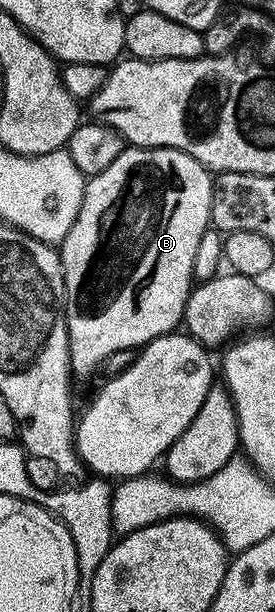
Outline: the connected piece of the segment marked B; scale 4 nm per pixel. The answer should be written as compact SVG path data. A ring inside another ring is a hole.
M137 147L123 148L122 154L100 175L89 178L86 190L82 196L82 206L64 239L57 246L58 258L62 264L64 275L64 287L66 288L66 326L68 327L68 347L70 348L70 371L75 378L90 377L94 372L105 366L106 360L116 351L125 349L141 350L142 346L165 333L175 332L183 324L185 315L185 303L192 290L192 282L195 280L193 273L193 260L196 249L200 244L201 236L211 228L210 208L212 207L212 195L214 194L214 182L211 170L201 165L192 155L188 155L179 149L139 149Z

